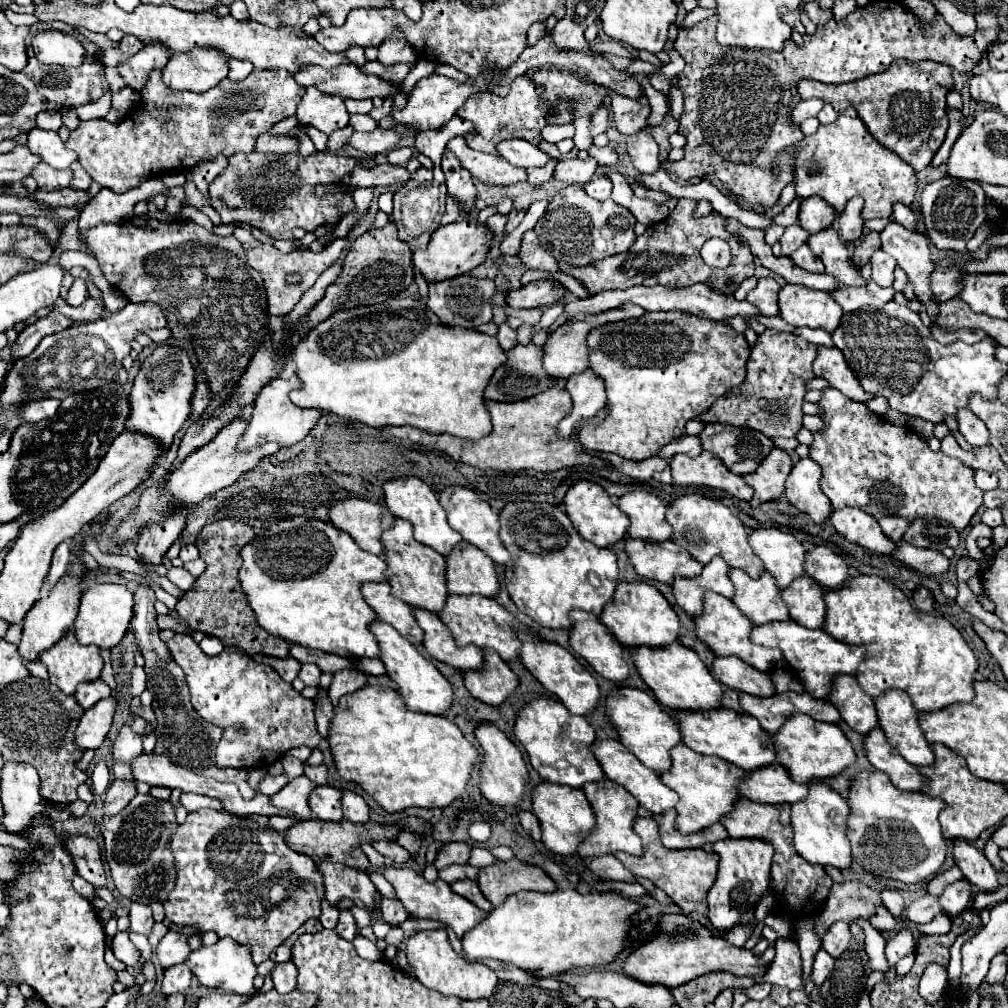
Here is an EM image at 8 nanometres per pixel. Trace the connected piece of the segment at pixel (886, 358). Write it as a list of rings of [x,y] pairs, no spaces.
[[[889,301],[881,309],[861,307],[845,313],[833,333],[833,341],[843,351],[849,369],[867,393],[885,397],[889,409],[931,423],[945,423],[947,415],[955,417],[959,409],[969,409],[969,397],[973,393],[995,401],[999,383],[1007,373],[1007,365],[995,359],[993,339],[973,345],[959,339],[943,345],[921,323],[917,313],[895,301]]]

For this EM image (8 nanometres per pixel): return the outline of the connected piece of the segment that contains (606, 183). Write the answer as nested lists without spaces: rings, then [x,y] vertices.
[[[595,177],[583,189],[587,191],[589,197],[599,199],[599,201],[605,201],[611,195],[611,181],[607,177]]]

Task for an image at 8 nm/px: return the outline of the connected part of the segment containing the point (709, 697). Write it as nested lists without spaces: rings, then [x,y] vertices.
[[[681,643],[667,645],[665,649],[639,647],[633,653],[633,661],[643,681],[653,689],[655,697],[665,707],[681,709],[681,711],[703,711],[703,713],[721,707],[721,699],[723,699],[721,683],[709,673],[705,663],[699,659],[699,655],[693,649],[683,647]]]

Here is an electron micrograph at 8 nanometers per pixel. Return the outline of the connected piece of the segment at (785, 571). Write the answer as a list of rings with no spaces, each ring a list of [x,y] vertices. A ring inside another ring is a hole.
[[[755,529],[749,535],[755,555],[765,563],[765,569],[775,577],[779,589],[801,577],[805,571],[805,549],[787,531],[781,529]]]

